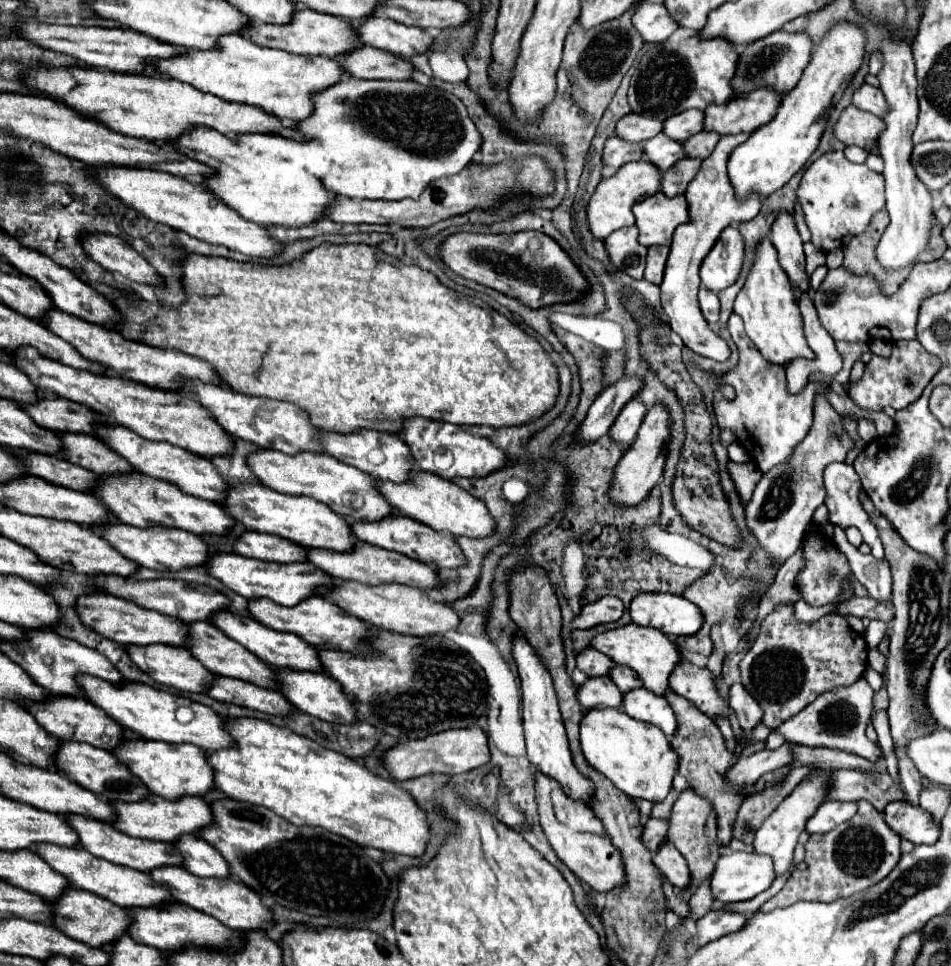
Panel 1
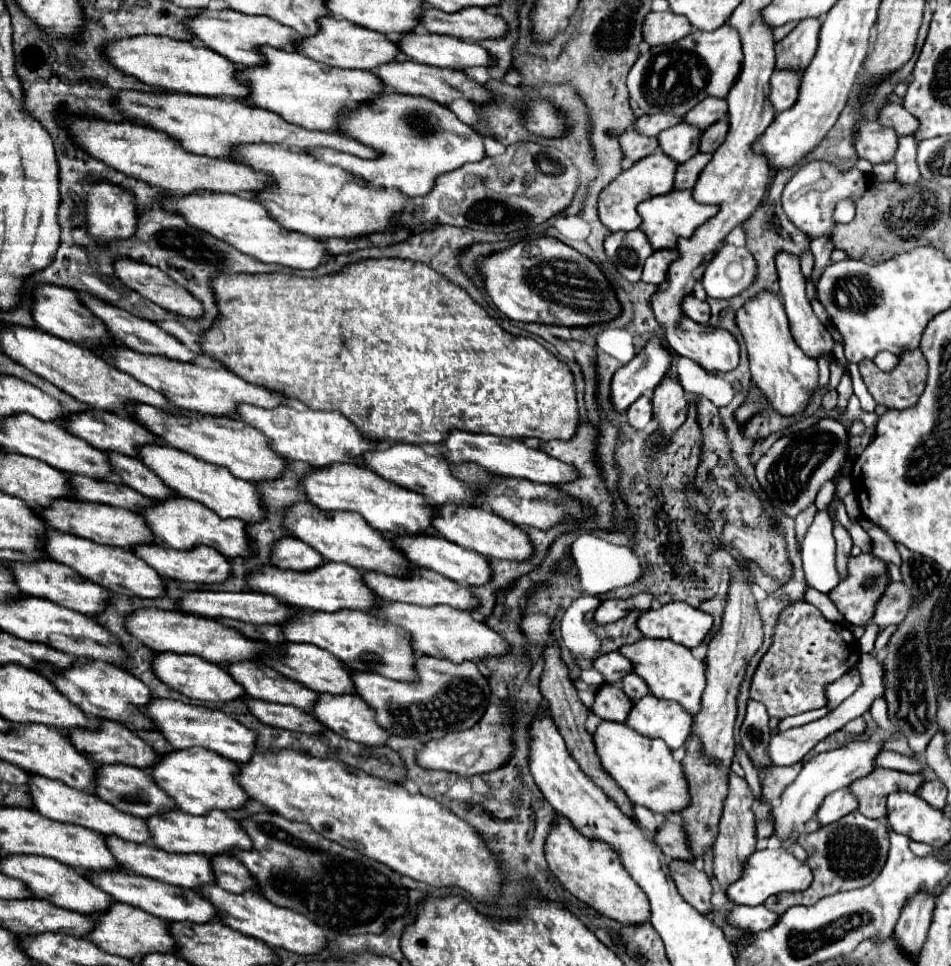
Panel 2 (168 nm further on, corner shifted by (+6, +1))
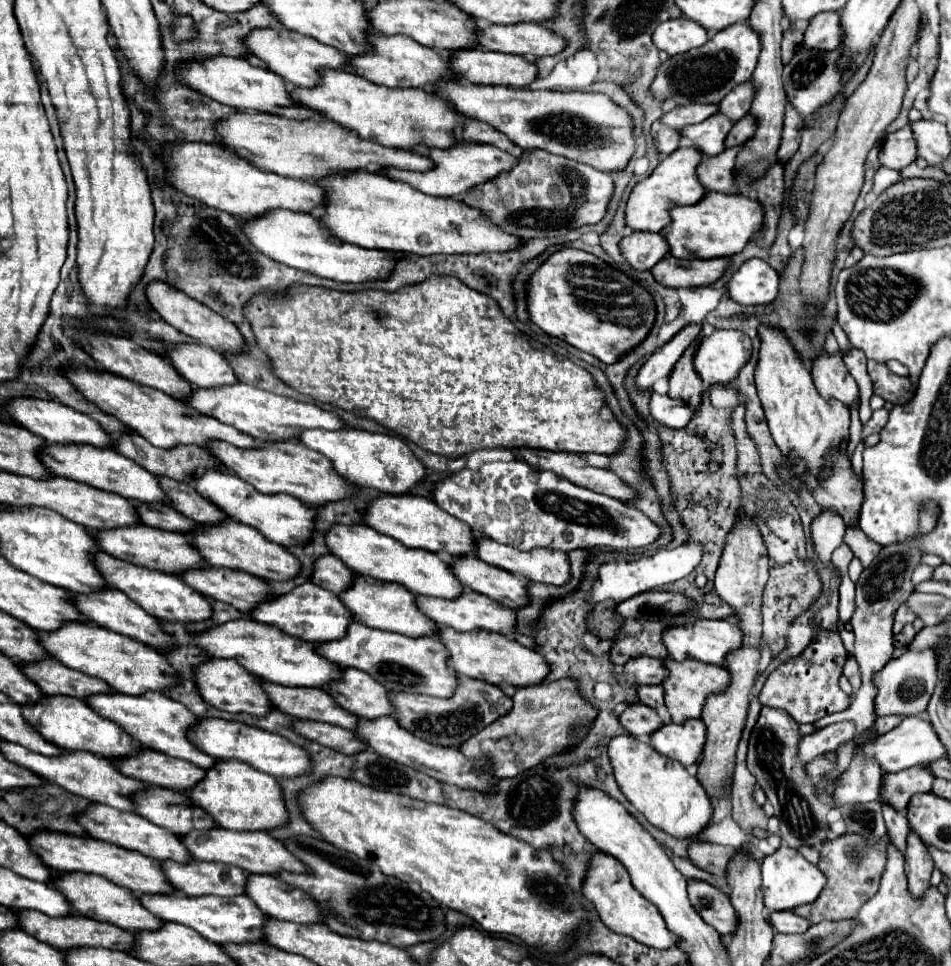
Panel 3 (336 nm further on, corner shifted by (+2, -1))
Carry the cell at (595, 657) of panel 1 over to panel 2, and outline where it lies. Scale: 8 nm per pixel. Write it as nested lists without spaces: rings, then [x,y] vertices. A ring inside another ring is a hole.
[[[609,652],[595,660],[595,670],[599,670],[605,676],[606,683],[622,689],[622,678],[629,672],[633,672],[633,666],[631,666],[631,660],[627,660],[623,654]]]

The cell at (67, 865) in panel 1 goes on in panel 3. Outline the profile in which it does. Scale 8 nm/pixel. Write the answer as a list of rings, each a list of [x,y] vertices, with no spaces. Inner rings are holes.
[[[171,892],[167,896],[139,896],[141,904],[159,916],[161,920],[167,922],[177,922],[183,926],[193,928],[199,932],[205,940],[211,940],[215,944],[225,944],[225,942],[261,942],[263,940],[263,920],[265,914],[247,898],[247,896],[233,896],[233,898],[221,898],[221,896],[185,896],[179,892]]]

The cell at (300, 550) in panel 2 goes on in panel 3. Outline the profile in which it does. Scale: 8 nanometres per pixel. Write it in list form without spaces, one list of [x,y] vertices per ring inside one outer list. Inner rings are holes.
[[[323,554],[313,562],[311,582],[333,594],[339,594],[351,584],[353,576],[355,572],[351,572],[345,564],[339,564],[339,558],[335,558],[333,554]]]

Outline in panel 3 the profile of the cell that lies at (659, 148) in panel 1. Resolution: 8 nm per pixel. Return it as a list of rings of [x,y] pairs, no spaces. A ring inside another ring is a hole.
[[[715,114],[699,124],[691,124],[683,128],[681,138],[683,138],[683,144],[699,148],[699,152],[703,152],[705,156],[715,156],[725,150],[723,140],[731,130],[731,126],[733,126],[733,120],[727,120],[727,116],[723,114]]]

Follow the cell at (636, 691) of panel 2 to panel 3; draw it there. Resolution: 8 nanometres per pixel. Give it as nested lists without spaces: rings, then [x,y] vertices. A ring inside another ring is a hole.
[[[649,684],[649,686],[639,686],[637,688],[637,698],[639,702],[643,702],[645,706],[659,706],[663,704],[663,688],[661,686],[655,686],[655,684]]]

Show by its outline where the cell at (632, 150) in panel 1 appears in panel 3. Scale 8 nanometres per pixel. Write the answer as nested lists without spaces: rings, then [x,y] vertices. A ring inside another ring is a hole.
[[[655,122],[651,126],[651,138],[653,138],[655,150],[665,158],[665,156],[669,156],[677,148],[681,136],[679,136],[679,130],[673,130],[673,128],[663,126],[661,122]]]

